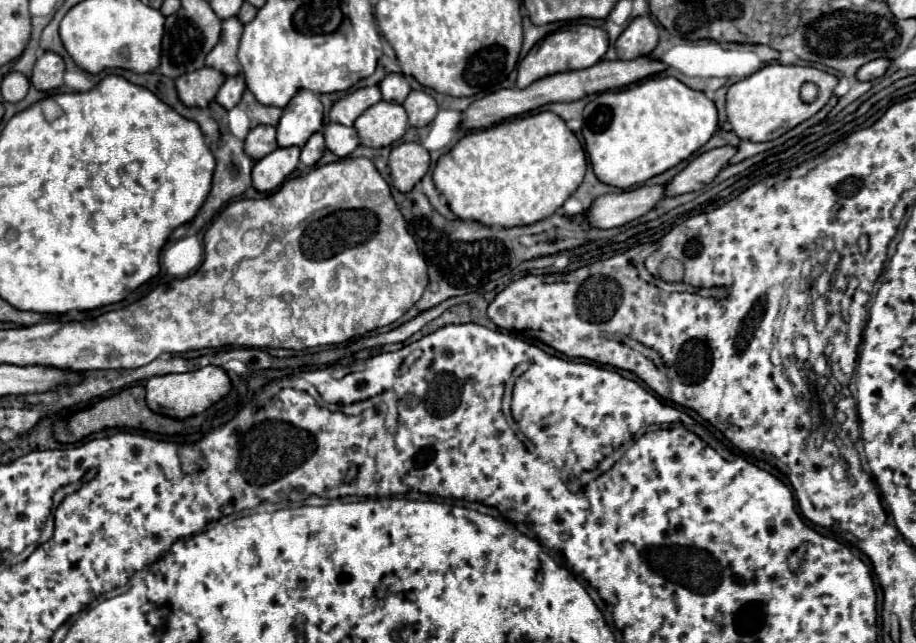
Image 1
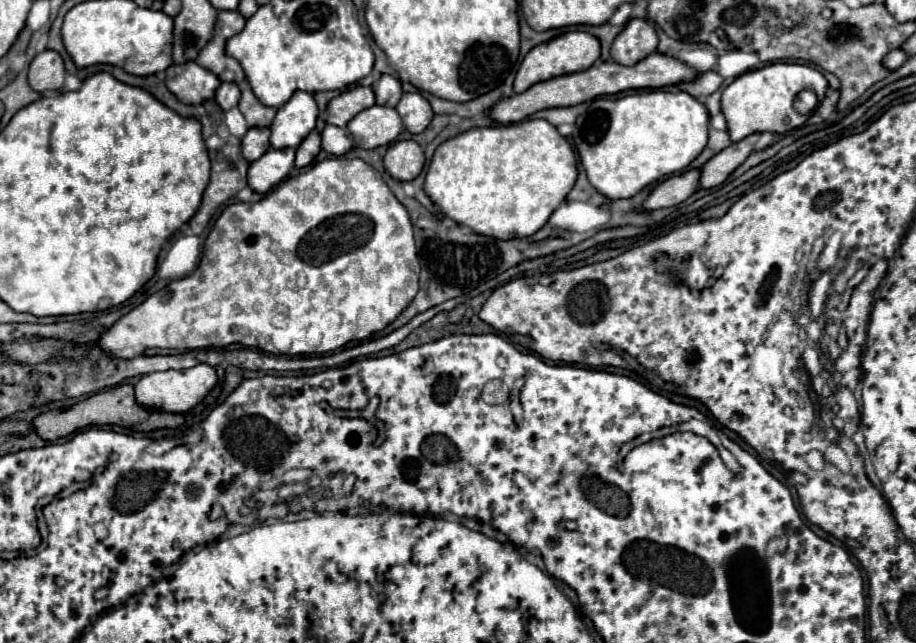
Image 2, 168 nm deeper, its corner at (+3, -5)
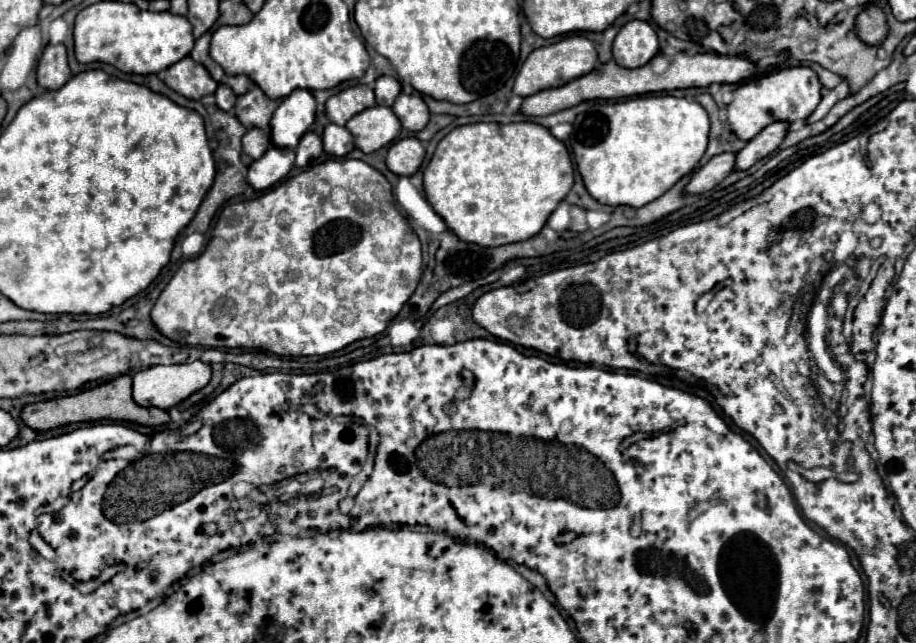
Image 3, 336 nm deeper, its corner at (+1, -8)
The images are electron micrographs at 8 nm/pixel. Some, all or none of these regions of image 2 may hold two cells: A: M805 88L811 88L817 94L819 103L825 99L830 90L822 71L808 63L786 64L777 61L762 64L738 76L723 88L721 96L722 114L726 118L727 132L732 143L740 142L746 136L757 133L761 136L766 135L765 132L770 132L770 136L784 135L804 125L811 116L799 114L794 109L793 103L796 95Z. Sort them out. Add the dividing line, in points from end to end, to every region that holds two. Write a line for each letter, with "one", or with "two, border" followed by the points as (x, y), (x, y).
A: one

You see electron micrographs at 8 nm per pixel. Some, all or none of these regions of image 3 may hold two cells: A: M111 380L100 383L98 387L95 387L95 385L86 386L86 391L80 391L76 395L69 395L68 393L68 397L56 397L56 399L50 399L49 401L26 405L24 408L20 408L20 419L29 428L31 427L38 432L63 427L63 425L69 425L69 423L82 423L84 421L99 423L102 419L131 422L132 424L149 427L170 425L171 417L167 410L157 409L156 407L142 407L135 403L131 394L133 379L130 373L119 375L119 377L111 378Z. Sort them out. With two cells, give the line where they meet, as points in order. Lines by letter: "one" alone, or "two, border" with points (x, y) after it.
A: one

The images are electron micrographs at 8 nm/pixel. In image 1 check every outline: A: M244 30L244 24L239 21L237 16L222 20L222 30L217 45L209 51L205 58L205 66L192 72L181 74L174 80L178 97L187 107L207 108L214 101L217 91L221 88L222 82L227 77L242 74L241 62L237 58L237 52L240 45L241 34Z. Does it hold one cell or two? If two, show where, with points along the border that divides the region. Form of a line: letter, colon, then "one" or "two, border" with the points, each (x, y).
A: two, border (205, 66), (216, 68), (225, 77)

